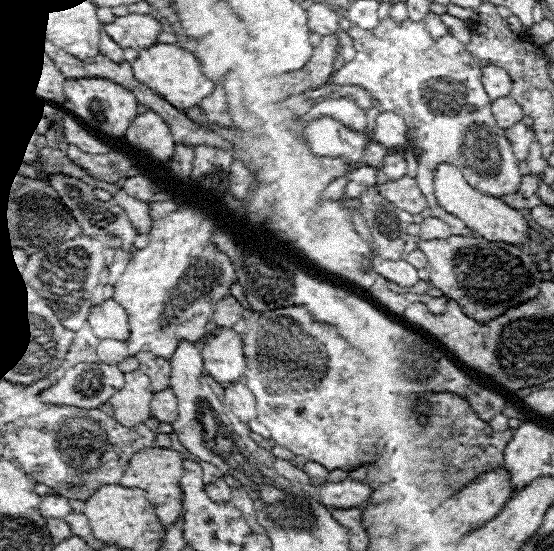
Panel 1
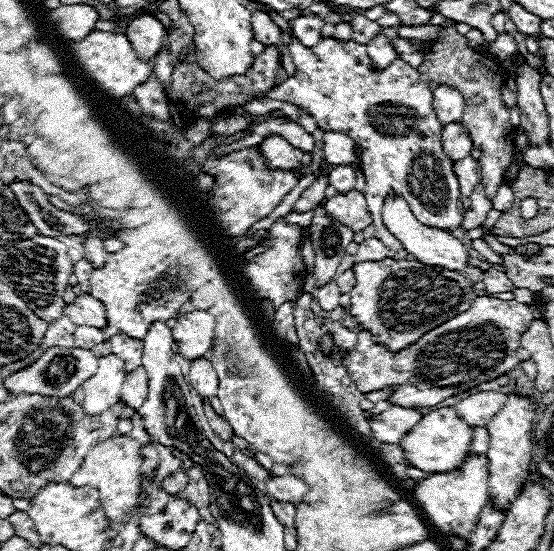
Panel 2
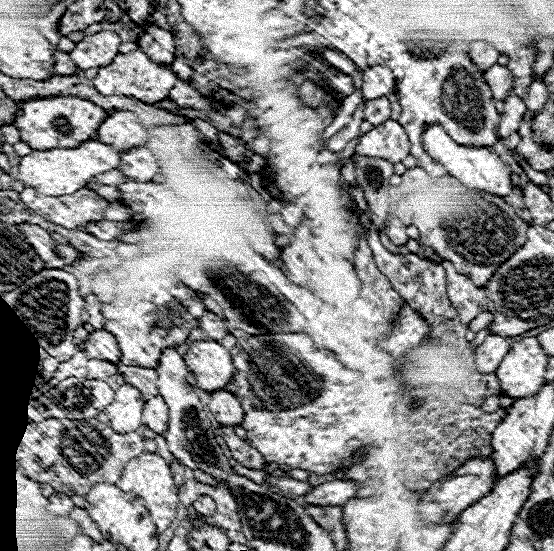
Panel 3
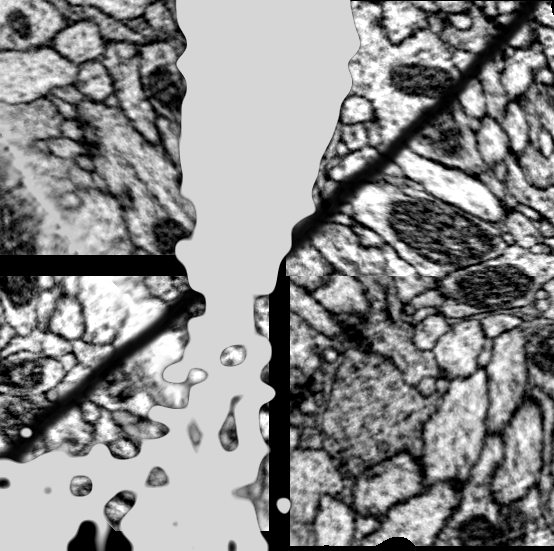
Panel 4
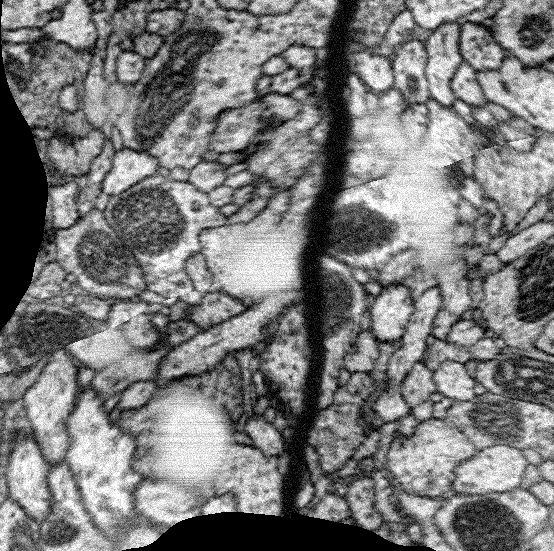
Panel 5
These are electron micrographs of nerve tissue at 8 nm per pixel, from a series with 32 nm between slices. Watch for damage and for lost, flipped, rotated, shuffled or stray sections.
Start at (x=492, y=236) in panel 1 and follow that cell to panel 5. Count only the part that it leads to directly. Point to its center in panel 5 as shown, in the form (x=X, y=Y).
(x=127, y=166)

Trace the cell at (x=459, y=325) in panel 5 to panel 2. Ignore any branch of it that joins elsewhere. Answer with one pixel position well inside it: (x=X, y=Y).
(x=88, y=311)

